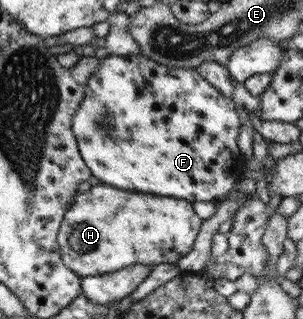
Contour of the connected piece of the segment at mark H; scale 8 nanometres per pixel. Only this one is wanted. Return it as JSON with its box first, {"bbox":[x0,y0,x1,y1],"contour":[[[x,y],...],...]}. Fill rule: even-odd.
{"bbox":[56,185,201,278],"contour":[[[91,185],[86,192],[77,192],[69,202],[69,207],[60,222],[56,242],[66,268],[79,278],[98,276],[119,271],[133,264],[175,265],[181,257],[191,251],[201,224],[201,218],[196,216],[192,204],[186,200],[175,199],[173,202],[171,196],[153,196],[153,194],[125,192],[109,186]]]}

